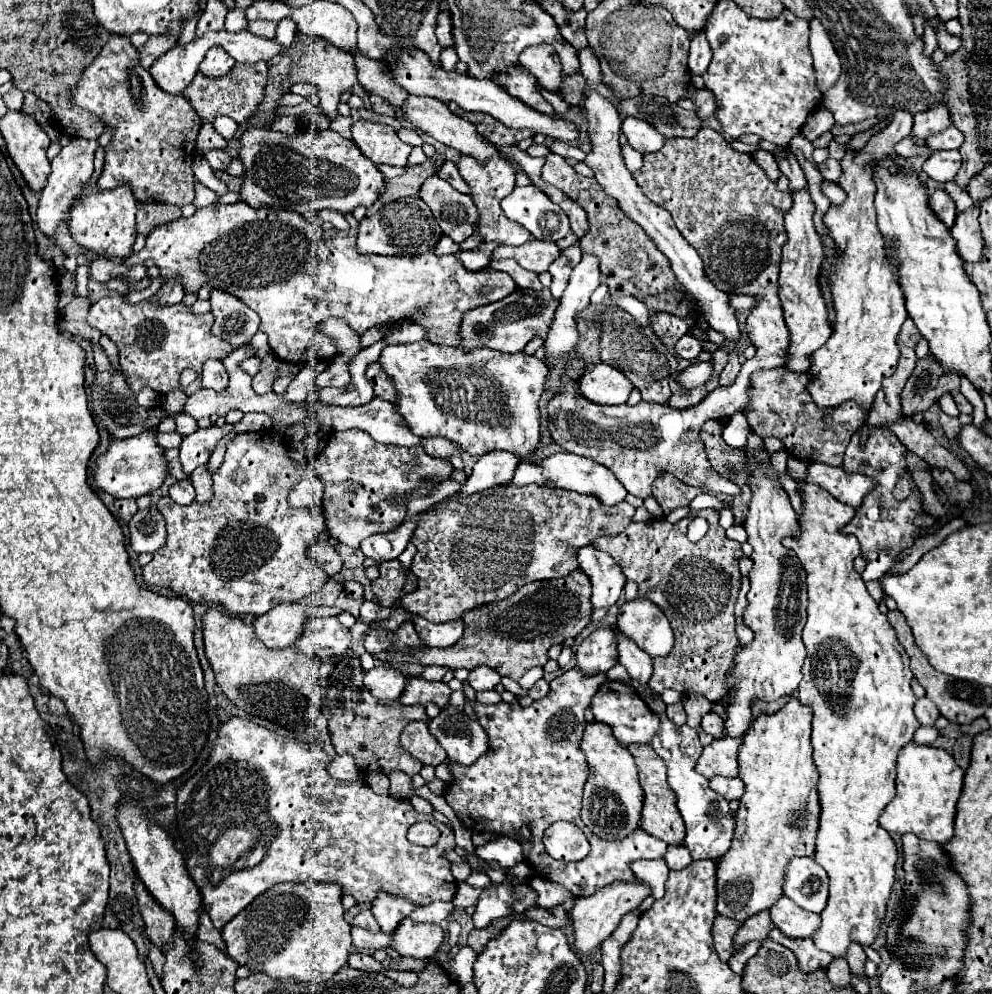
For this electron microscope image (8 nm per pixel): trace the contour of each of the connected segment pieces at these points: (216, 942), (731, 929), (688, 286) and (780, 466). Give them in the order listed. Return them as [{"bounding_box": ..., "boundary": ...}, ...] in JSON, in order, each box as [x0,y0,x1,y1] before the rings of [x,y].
[{"bounding_box":[197,912,225,954],"boundary":[[[201,912],[201,918],[199,918],[199,930],[197,930],[197,938],[199,940],[205,940],[205,942],[211,942],[213,946],[221,948],[223,954],[225,954],[225,940],[221,938],[221,932],[215,930],[211,918],[207,912]]]},{"bounding_box":[713,914,739,962],"boundary":[[[717,914],[717,918],[713,920],[713,942],[715,942],[715,950],[719,954],[719,958],[723,962],[729,962],[729,958],[733,956],[733,936],[737,932],[739,922],[733,922],[733,918],[725,918],[721,914]]]},{"bounding_box":[585,88,739,342],"boundary":[[[587,88],[585,94],[587,94],[585,108],[587,108],[587,120],[589,120],[589,138],[591,138],[591,144],[593,144],[593,152],[587,154],[585,164],[595,172],[595,180],[601,184],[605,194],[615,198],[619,208],[627,214],[627,218],[637,222],[647,232],[647,236],[651,236],[655,246],[669,258],[669,264],[671,264],[671,270],[675,272],[677,282],[703,308],[703,316],[707,318],[709,326],[713,330],[721,332],[725,338],[737,342],[737,338],[739,338],[739,324],[737,324],[737,318],[735,318],[735,310],[727,304],[729,296],[725,292],[717,290],[707,280],[707,276],[703,272],[703,262],[701,262],[699,254],[695,252],[695,248],[691,248],[687,244],[687,240],[681,238],[679,230],[673,226],[673,218],[665,210],[661,210],[657,204],[649,202],[649,198],[641,192],[641,188],[633,180],[631,172],[627,170],[627,166],[623,162],[623,156],[621,156],[621,144],[619,144],[619,130],[621,130],[621,116],[619,116],[619,112],[615,110],[615,106],[609,100],[605,100],[599,94],[593,94],[589,88]]]},{"bounding_box":[771,450,787,476],"boundary":[[[781,450],[781,452],[777,452],[777,454],[773,454],[771,456],[771,468],[773,468],[773,472],[775,474],[779,474],[779,476],[783,476],[785,474],[785,462],[787,462],[787,452],[785,450]]]}]

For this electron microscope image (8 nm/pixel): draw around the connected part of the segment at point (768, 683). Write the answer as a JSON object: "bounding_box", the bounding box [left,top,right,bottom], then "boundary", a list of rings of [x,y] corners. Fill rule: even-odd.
{"bounding_box":[725,454,807,738],"boundary":[[[747,454],[747,472],[749,472],[749,478],[747,478],[747,484],[753,492],[753,498],[751,498],[751,504],[749,504],[749,514],[743,522],[743,528],[747,530],[747,542],[753,546],[753,568],[749,572],[749,580],[751,580],[751,590],[747,592],[747,608],[743,612],[743,622],[745,626],[749,626],[755,634],[753,642],[751,644],[739,644],[739,652],[737,652],[737,658],[735,658],[735,664],[733,664],[733,670],[729,670],[729,690],[731,696],[729,696],[729,704],[725,708],[727,712],[727,718],[725,718],[725,736],[731,736],[731,738],[743,738],[743,734],[749,730],[751,722],[753,722],[753,714],[751,714],[751,708],[757,700],[761,702],[773,702],[781,696],[789,696],[789,694],[795,694],[803,674],[801,674],[801,666],[803,666],[803,660],[805,660],[805,646],[803,646],[803,640],[801,640],[801,630],[805,626],[805,618],[807,618],[807,586],[805,586],[805,572],[801,568],[801,562],[799,558],[783,548],[781,540],[785,536],[791,536],[791,534],[797,534],[799,532],[799,522],[797,522],[797,514],[795,510],[791,508],[791,502],[789,502],[789,496],[787,492],[783,490],[783,486],[777,482],[777,480],[771,480],[769,474],[765,470],[759,468],[759,464]]]}

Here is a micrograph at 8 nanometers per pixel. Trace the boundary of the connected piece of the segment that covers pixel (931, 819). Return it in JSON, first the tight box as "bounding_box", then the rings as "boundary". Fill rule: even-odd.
{"bounding_box":[879,742,965,844],"boundary":[[[917,742],[905,744],[897,760],[897,796],[881,812],[879,826],[883,826],[889,834],[911,832],[921,840],[933,840],[939,844],[951,840],[955,804],[961,796],[963,774],[965,772],[957,766],[953,756],[943,748],[923,746]]]}

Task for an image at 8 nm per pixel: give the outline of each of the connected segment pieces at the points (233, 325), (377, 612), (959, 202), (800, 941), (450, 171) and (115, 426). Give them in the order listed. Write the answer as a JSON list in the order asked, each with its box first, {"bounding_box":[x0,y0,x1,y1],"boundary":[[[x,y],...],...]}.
[{"bounding_box":[211,292,259,348],"boundary":[[[211,292],[211,312],[215,314],[213,334],[227,340],[233,348],[249,342],[259,328],[259,316],[229,292]]]},{"bounding_box":[359,583,392,624],"boundary":[[[370,583],[364,587],[364,602],[360,608],[359,617],[362,622],[366,624],[375,623],[379,620],[383,620],[390,615],[392,607],[382,607],[377,603],[376,596],[372,593]]]},{"bounding_box":[944,181,975,212],"boundary":[[[954,181],[946,183],[944,190],[954,201],[957,212],[961,212],[975,205],[975,202],[973,202],[967,192],[957,186]]]},{"bounding_box":[769,926,833,972],"boundary":[[[773,926],[773,930],[769,932],[769,938],[773,942],[779,942],[783,946],[787,946],[789,950],[793,950],[797,954],[797,960],[799,960],[799,966],[803,972],[813,972],[813,970],[819,970],[819,968],[825,968],[833,962],[833,958],[829,958],[829,954],[817,950],[817,946],[813,944],[811,938],[789,938],[785,934],[781,934],[781,930],[777,930]]]},{"bounding_box":[437,162,469,194],"boundary":[[[445,162],[445,164],[441,166],[441,170],[437,172],[437,176],[443,178],[443,180],[447,180],[447,182],[449,182],[453,188],[457,188],[459,192],[469,194],[469,186],[465,186],[465,182],[463,182],[463,178],[459,176],[457,166],[455,166],[453,162]]]},{"bounding_box":[91,370,151,440],"boundary":[[[119,370],[115,374],[97,372],[91,398],[93,414],[105,424],[113,438],[123,440],[145,430],[145,420],[151,410],[137,404]]]}]

